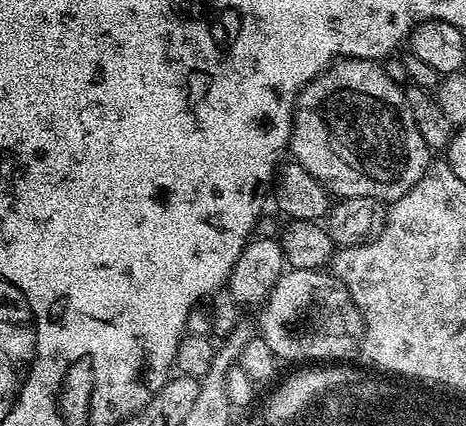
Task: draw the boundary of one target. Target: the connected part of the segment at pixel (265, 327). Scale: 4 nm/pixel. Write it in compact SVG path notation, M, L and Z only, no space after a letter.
M293 268L285 270L279 277L260 312L262 312L260 337L266 341L268 348L279 362L286 361L288 365L294 367L342 363L342 341L352 341L352 337L358 331L358 316L361 315L345 285L336 278L335 274L316 269Z

